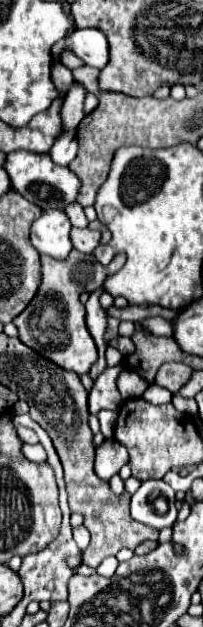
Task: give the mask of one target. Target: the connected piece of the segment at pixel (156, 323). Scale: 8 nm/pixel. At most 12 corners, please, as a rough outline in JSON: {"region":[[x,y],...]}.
{"region":[[148,318],[142,326],[154,336],[172,338],[172,324],[164,318]]}

